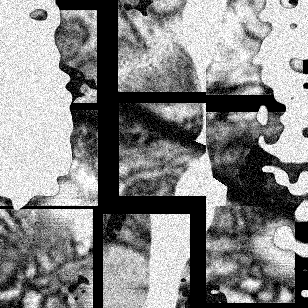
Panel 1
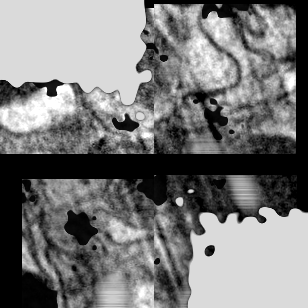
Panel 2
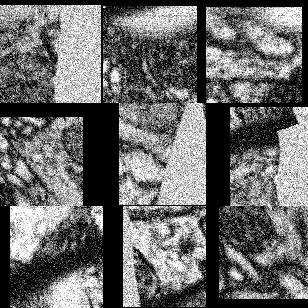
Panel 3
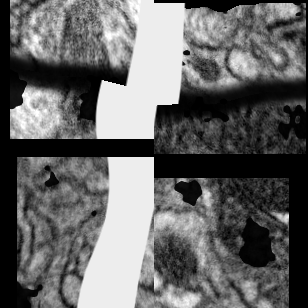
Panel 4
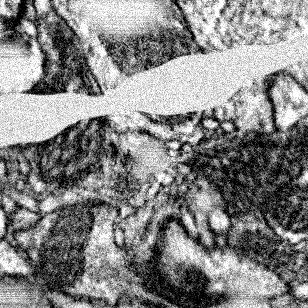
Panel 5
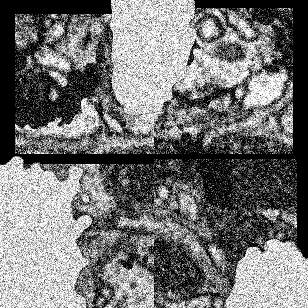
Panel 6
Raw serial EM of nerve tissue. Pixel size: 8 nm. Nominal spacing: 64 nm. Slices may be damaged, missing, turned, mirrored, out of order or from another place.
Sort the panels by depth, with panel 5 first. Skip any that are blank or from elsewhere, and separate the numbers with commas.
5, 3, 1, 2, 4, 6

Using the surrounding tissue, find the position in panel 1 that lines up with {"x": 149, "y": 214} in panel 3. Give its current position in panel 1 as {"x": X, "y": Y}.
{"x": 162, "y": 6}

